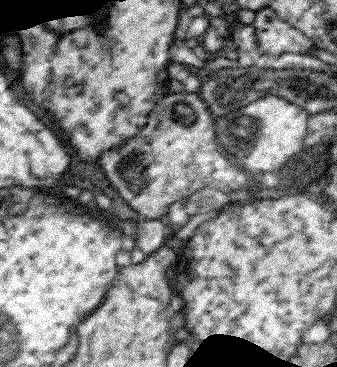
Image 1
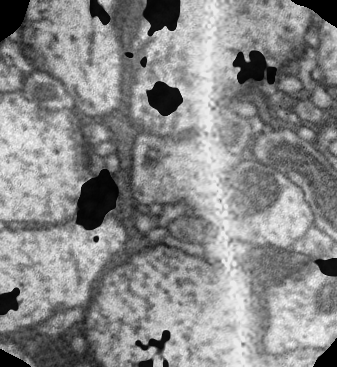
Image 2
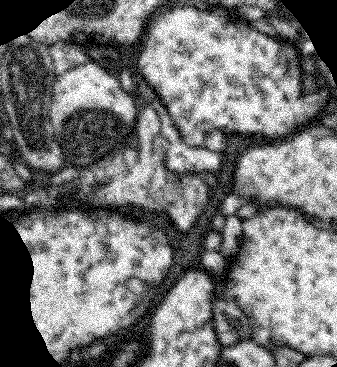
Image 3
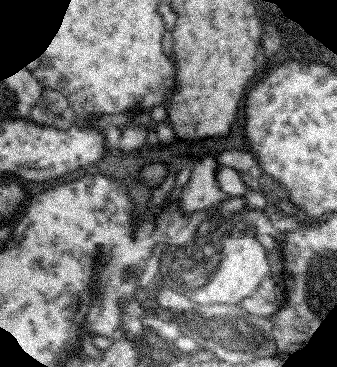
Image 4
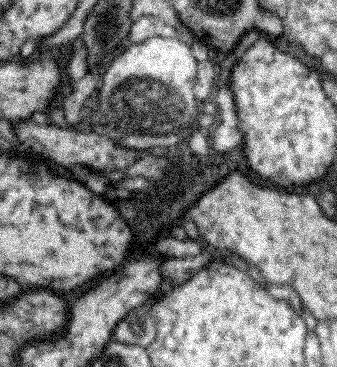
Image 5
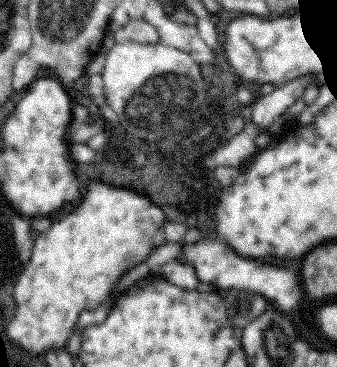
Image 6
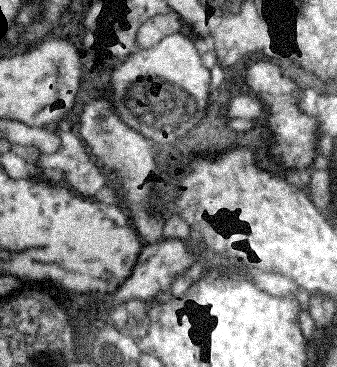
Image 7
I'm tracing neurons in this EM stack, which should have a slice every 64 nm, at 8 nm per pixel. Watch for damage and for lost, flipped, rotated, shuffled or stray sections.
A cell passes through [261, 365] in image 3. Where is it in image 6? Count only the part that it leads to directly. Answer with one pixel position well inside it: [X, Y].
[267, 342]

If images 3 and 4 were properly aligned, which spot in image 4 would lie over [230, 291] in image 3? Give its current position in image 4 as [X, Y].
[82, 112]

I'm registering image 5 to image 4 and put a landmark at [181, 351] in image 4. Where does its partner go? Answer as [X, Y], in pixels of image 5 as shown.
[60, 54]

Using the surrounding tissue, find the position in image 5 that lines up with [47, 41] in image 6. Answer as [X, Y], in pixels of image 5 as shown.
[241, 11]

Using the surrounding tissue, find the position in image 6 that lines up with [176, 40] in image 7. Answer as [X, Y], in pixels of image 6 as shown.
[117, 49]

